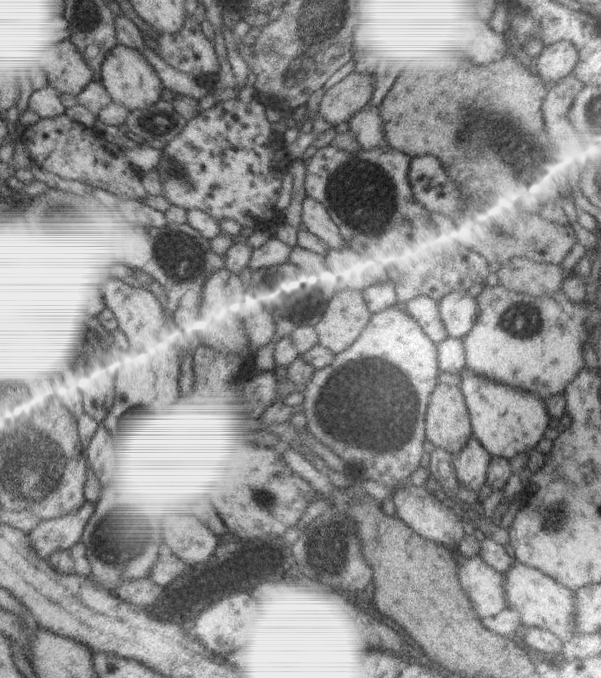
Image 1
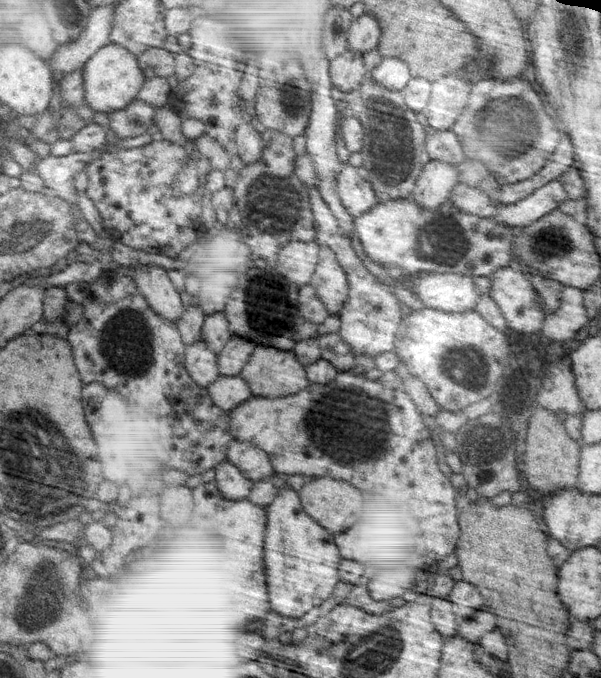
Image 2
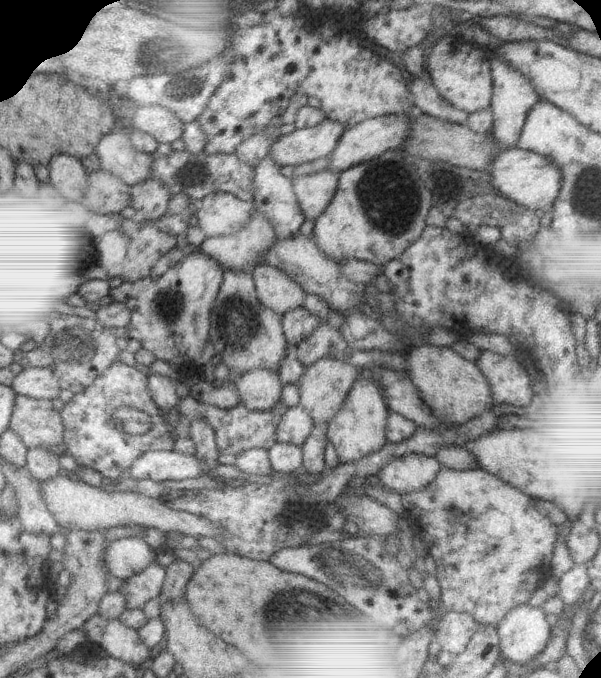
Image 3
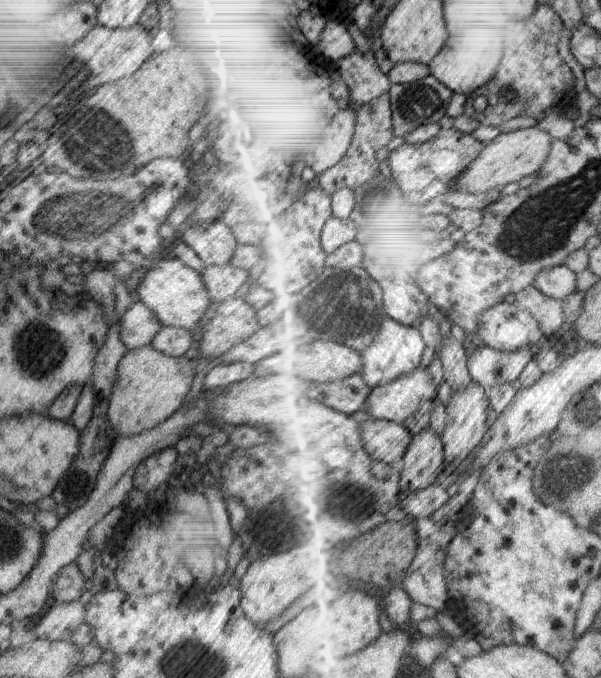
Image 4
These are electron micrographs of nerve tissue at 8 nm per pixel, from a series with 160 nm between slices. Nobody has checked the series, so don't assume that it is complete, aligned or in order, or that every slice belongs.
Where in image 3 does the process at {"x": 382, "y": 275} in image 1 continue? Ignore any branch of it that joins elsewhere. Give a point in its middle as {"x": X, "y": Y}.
{"x": 263, "y": 390}

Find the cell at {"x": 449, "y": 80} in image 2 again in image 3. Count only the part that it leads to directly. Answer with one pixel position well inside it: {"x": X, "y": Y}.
{"x": 159, "y": 121}

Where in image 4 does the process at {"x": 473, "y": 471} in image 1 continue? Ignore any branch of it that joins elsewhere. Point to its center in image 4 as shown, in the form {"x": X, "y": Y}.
{"x": 156, "y": 471}

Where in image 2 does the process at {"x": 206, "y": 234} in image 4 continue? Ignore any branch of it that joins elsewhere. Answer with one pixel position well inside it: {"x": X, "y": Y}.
{"x": 226, "y": 394}

